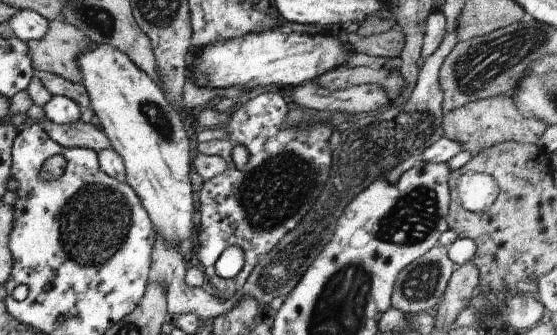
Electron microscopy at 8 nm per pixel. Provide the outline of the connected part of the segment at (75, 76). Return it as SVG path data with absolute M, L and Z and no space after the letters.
M51 19L48 31L39 40L26 41L35 70L53 73L65 80L81 83L76 58L89 47L96 45L76 26L61 19Z

